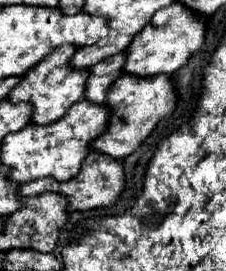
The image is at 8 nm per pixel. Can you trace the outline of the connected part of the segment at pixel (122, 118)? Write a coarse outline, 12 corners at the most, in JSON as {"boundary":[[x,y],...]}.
{"boundary":[[122,74],[90,150],[122,160],[174,110],[170,76]]}

